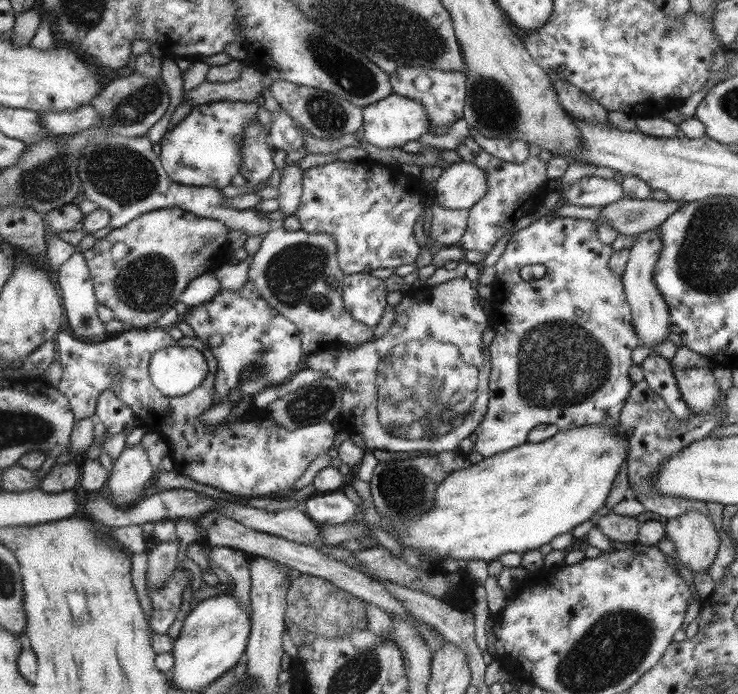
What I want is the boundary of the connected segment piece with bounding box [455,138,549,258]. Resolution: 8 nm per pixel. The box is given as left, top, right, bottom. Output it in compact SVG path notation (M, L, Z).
M465 138L455 146L455 154L459 156L461 162L469 162L475 164L483 170L485 178L487 178L487 190L483 194L483 198L471 206L469 210L469 218L467 218L467 228L459 240L459 250L463 252L479 252L483 258L493 250L493 246L503 238L503 234L511 232L511 228L525 216L529 216L531 212L537 212L549 190L547 190L547 162L537 160L537 156L529 156L525 162L521 164L513 164L513 162L505 162L501 158L495 158L491 154L487 154L475 140Z

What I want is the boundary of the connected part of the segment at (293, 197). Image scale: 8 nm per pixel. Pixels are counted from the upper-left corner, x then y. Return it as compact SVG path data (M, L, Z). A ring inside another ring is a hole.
M301 162L297 164L285 164L281 170L281 180L279 180L279 210L283 214L283 220L293 216L303 194L303 172L301 172Z

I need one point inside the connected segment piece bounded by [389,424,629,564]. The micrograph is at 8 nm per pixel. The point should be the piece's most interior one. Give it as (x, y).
(518, 500)

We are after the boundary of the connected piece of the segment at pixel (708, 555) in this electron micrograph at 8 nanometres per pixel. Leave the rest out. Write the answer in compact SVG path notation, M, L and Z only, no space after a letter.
M687 512L671 518L665 528L665 538L675 544L679 562L693 572L705 574L715 560L719 536L709 516L701 512Z

